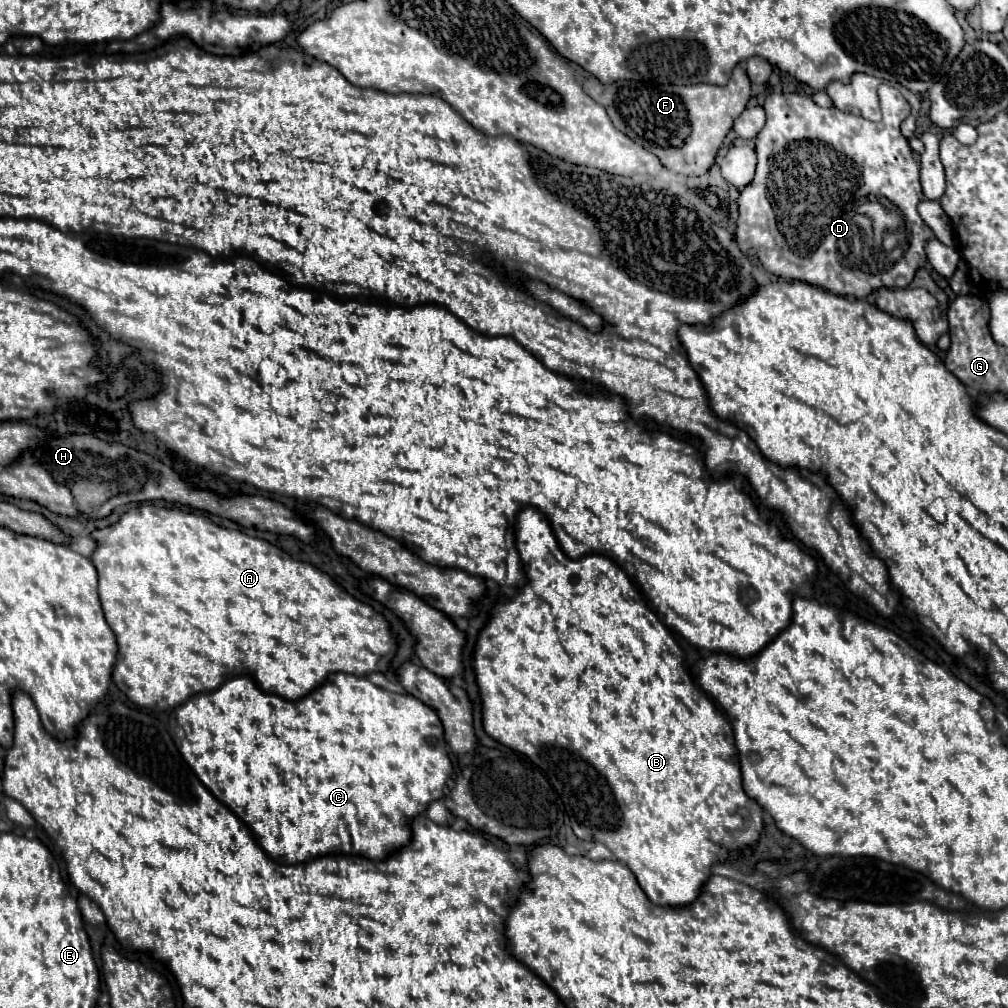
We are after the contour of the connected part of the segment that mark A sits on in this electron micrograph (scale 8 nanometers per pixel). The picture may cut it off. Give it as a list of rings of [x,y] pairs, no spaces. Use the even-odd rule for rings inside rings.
[[[142,503],[142,505],[136,505],[130,511],[126,511],[114,525],[104,527],[104,529],[94,529],[92,539],[98,545],[92,553],[92,563],[100,577],[100,601],[102,601],[104,617],[118,641],[118,657],[116,657],[116,665],[112,669],[112,681],[136,705],[174,709],[174,707],[182,705],[188,697],[192,697],[196,693],[204,693],[204,691],[214,691],[224,681],[228,681],[232,677],[240,677],[240,675],[248,675],[248,677],[256,679],[256,683],[266,693],[274,693],[274,695],[294,701],[294,699],[308,695],[318,685],[322,685],[328,673],[344,671],[344,673],[364,677],[374,671],[384,671],[396,651],[396,643],[392,639],[392,633],[390,633],[384,617],[378,615],[372,607],[368,607],[368,605],[356,601],[352,595],[348,595],[326,573],[314,569],[308,563],[292,559],[288,553],[270,545],[264,539],[256,539],[242,531],[220,527],[204,515],[196,515],[190,511],[176,509],[176,507],[156,507],[150,503]]]

